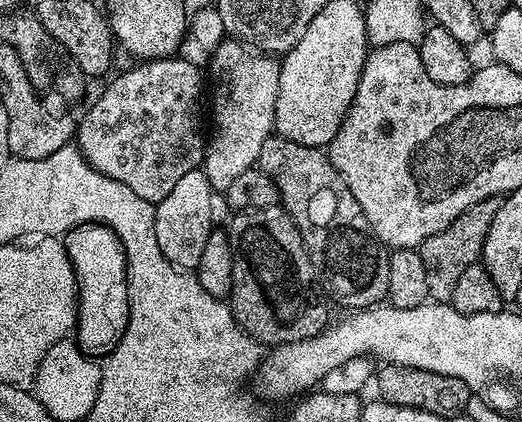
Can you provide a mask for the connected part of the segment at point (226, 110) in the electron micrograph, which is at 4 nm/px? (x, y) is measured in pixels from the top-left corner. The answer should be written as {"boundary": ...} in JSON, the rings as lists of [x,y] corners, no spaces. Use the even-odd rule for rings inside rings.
{"boundary":[[[230,38],[223,39],[209,58],[215,83],[215,137],[206,145],[201,167],[212,191],[223,194],[237,176],[258,165],[261,146],[273,135],[280,61],[271,54],[256,54]]]}

